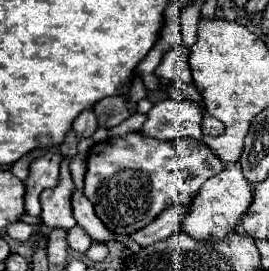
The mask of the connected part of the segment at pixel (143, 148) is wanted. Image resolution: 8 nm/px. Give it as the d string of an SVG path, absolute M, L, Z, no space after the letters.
M133 132L99 142L89 150L83 192L93 204L97 218L113 234L135 234L167 206L187 206L197 194L197 186L221 170L223 162L201 140L161 142Z

